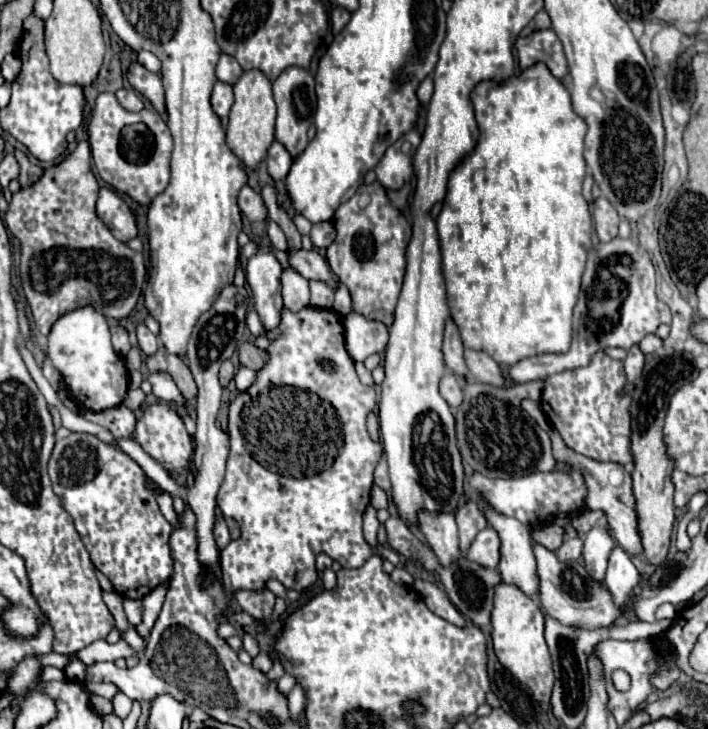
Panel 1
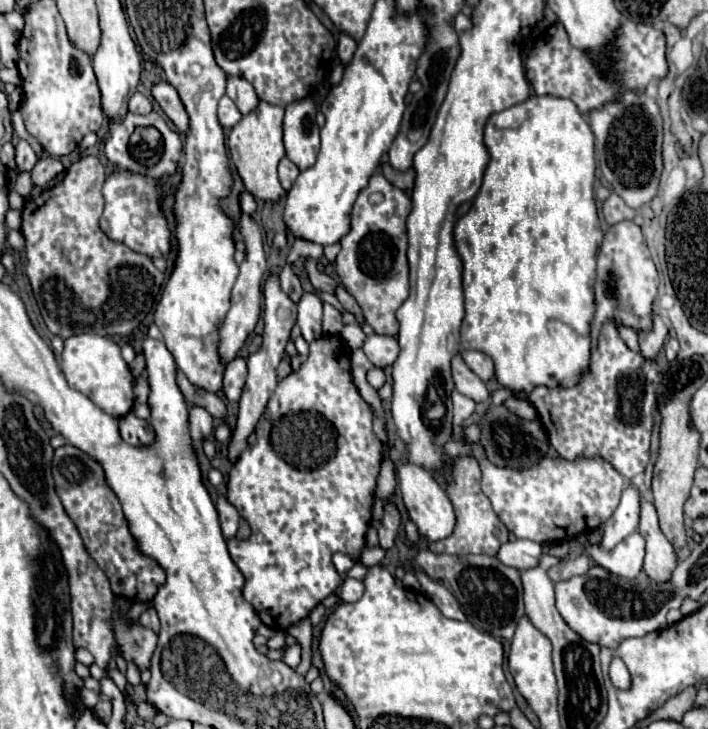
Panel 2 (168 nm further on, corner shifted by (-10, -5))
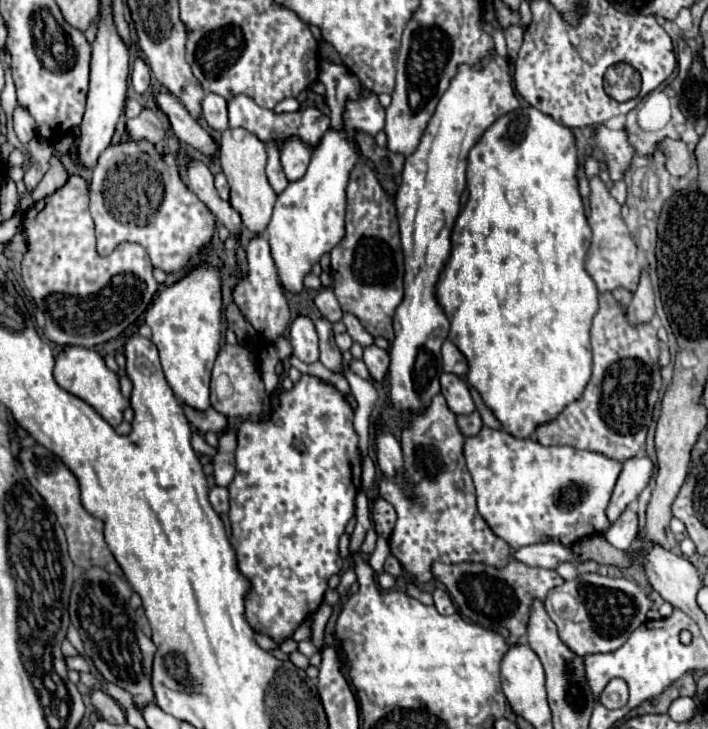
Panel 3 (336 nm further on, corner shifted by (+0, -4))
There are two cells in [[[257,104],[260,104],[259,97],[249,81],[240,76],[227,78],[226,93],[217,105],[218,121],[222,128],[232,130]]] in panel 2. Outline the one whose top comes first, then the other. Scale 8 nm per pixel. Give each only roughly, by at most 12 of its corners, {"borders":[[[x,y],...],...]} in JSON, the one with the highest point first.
{"borders":[[[227,78],[228,95],[244,116],[260,104],[249,81]],[[224,94],[217,117],[222,128],[232,130],[242,120],[234,101]]]}

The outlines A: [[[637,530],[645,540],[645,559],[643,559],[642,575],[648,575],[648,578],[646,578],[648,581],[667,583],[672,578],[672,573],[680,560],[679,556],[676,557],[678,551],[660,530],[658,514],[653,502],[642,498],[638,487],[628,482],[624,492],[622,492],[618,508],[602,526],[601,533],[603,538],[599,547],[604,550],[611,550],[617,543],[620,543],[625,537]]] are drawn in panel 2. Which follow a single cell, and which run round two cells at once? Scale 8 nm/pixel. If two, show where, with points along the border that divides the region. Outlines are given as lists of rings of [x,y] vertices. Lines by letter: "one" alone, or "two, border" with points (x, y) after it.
A: two, border (641, 497), (639, 513), (637, 529)

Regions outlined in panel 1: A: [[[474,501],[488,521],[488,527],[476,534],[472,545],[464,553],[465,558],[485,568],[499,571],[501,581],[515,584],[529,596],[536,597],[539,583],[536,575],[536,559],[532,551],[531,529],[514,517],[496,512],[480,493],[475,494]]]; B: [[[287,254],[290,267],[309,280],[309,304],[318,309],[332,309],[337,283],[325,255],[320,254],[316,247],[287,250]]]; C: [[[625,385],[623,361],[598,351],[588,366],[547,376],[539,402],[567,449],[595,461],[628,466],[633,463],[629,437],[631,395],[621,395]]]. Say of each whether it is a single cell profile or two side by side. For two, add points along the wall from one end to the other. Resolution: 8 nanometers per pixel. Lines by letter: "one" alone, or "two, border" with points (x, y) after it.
A: two, border (488, 525), (497, 533), (499, 539), (497, 569)
B: two, border (309, 281), (322, 280), (334, 289)
C: one

